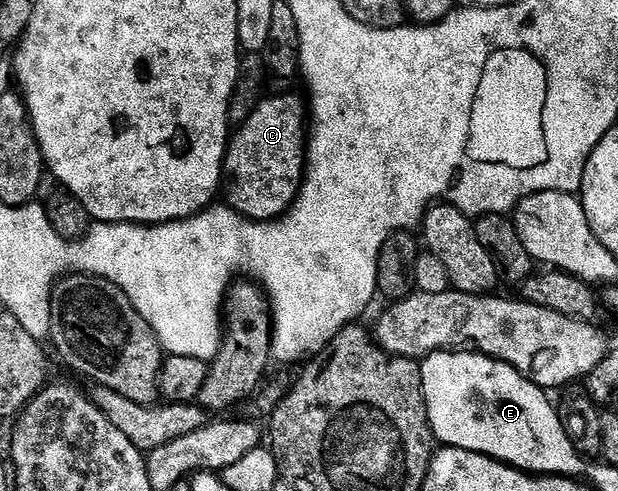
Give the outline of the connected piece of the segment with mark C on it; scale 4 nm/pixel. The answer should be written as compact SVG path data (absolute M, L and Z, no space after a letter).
M271 98L259 103L259 107L255 109L249 116L249 120L245 120L236 130L239 130L230 135L227 144L227 159L223 161L223 180L221 183L222 189L227 190L226 205L230 206L237 214L242 214L245 218L250 218L252 222L270 222L278 220L290 211L295 204L295 199L299 196L299 188L303 185L305 177L305 163L309 153L309 118L303 115L303 102L299 98L295 98L290 102L287 98Z

